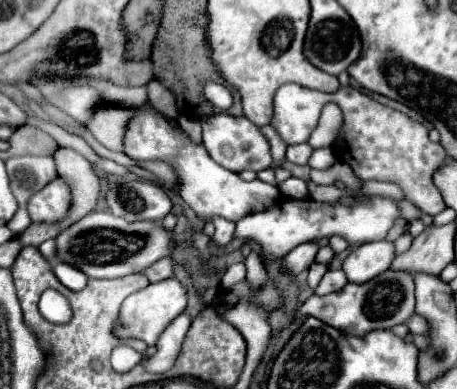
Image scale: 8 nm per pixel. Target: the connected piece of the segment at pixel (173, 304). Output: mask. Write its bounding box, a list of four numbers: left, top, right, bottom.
[118,278,186,346]

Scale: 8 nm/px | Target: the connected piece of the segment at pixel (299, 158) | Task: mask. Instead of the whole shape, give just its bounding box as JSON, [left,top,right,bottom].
[286,144,312,164]

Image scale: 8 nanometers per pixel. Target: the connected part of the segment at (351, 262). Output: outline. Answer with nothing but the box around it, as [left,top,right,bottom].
[342,240,396,284]

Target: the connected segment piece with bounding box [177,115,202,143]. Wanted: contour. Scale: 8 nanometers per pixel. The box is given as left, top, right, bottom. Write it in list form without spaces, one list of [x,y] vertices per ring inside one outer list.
[[[181,115],[177,121],[180,127],[188,133],[192,140],[197,143],[202,142],[202,127],[198,119],[192,119]]]

